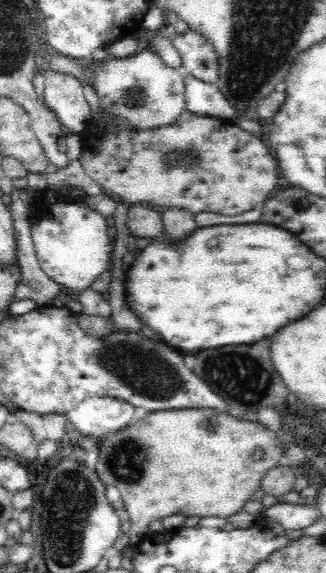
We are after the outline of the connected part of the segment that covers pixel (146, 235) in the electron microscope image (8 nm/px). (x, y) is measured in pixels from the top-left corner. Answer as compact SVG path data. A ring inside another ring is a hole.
M130 204L126 225L132 236L141 240L155 240L165 233L160 213L146 205Z

